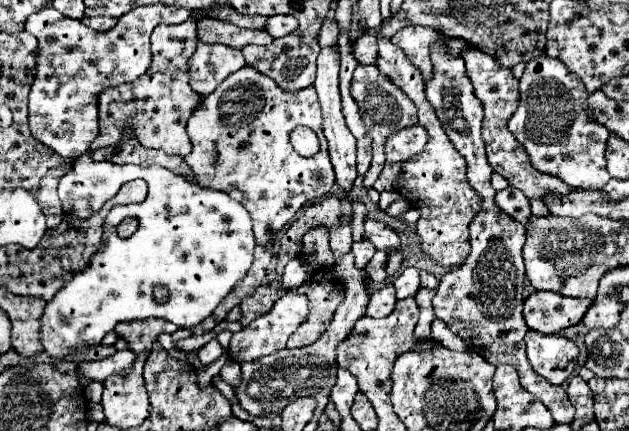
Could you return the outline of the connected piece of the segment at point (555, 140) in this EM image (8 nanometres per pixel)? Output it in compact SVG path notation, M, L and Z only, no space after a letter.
M538 56L526 64L526 72L520 78L520 104L508 120L508 130L524 146L528 158L538 172L560 178L572 188L602 190L610 180L606 172L606 140L610 132L598 128L590 120L586 108L586 96L582 80L574 76L560 60L550 56Z

